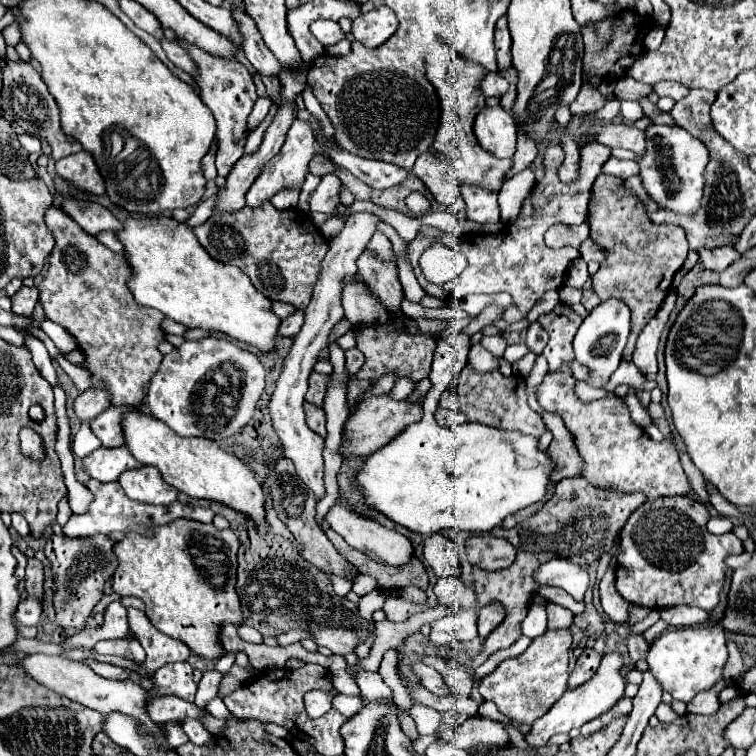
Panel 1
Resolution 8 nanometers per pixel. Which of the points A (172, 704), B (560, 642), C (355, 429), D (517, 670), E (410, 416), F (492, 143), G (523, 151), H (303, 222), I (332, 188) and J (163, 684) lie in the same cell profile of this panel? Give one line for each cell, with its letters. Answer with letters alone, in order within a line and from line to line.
A
B D
C E
F
G
H
I
J

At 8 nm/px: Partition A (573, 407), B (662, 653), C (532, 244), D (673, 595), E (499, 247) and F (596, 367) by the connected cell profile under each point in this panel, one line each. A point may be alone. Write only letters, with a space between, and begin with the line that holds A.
A
B
C E
D
F

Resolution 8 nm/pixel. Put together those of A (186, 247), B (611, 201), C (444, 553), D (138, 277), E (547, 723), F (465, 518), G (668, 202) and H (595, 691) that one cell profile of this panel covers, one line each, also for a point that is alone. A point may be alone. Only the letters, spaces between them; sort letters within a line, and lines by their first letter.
A D
B
C
E H
F
G

